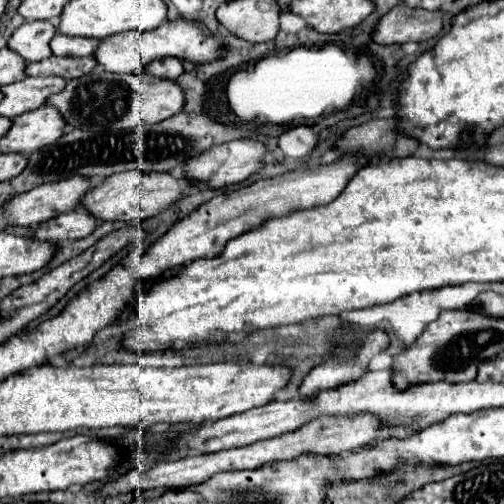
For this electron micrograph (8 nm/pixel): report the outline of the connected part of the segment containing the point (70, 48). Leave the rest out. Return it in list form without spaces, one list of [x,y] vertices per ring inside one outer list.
[[[54,36],[50,42],[52,54],[56,56],[94,56],[100,40],[84,38],[84,36]]]

